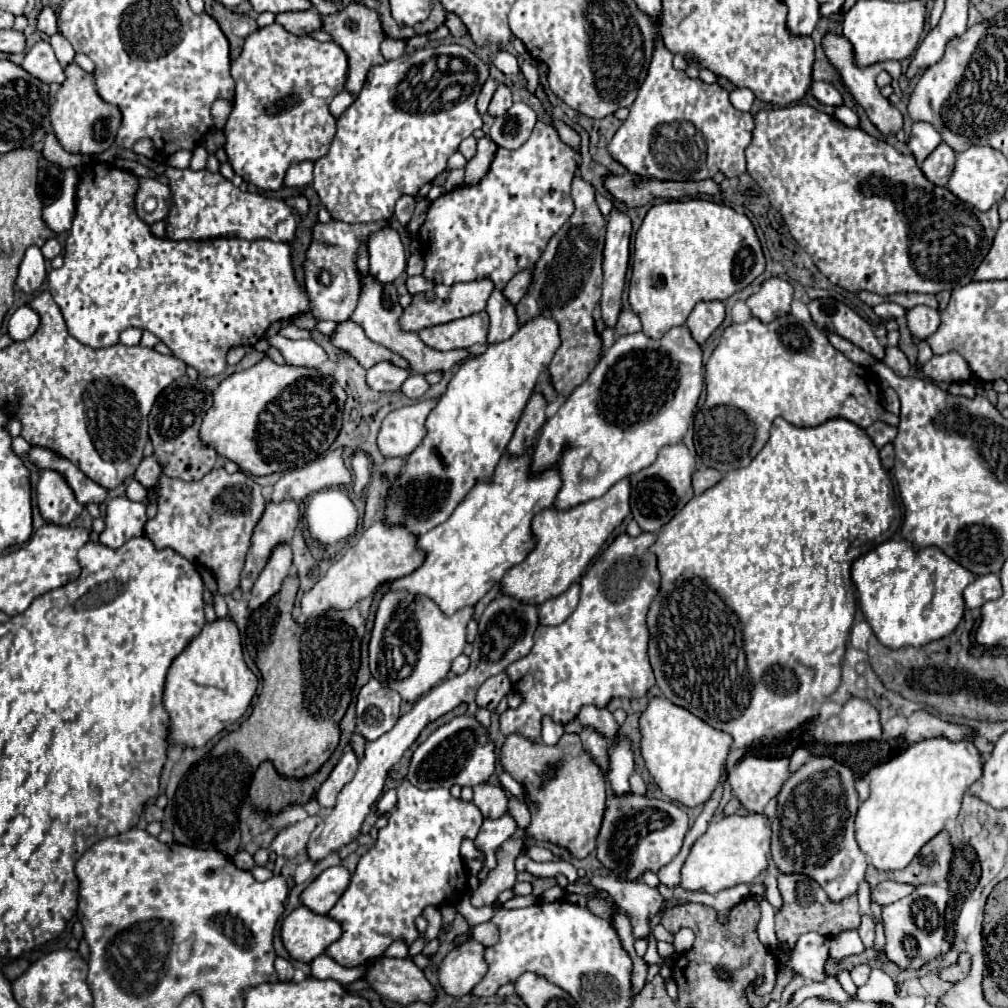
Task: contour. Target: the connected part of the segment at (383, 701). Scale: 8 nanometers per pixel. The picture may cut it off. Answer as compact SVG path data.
M371 677L357 695L357 733L367 741L379 739L397 723L399 705L399 693L381 687L381 683Z

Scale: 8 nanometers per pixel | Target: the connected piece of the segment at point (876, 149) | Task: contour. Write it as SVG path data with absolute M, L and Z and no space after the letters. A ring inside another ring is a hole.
M787 105L787 107L765 109L765 111L757 113L755 115L753 141L745 149L745 157L747 157L747 171L759 183L759 187L769 195L769 203L783 215L783 221L787 223L793 239L809 253L811 261L819 267L819 271L831 283L835 283L835 285L839 285L847 291L853 291L853 293L865 289L865 291L877 293L877 295L895 295L895 293L931 293L931 295L937 295L941 291L953 291L957 287L963 287L969 281L973 281L973 275L975 275L977 267L981 265L981 261L985 259L985 255L989 253L993 237L997 233L997 227L999 227L997 205L993 205L989 211L983 213L983 211L975 209L973 205L963 203L947 187L933 185L923 175L923 171L919 169L913 155L903 155L895 147L891 147L889 143L871 137L863 129L847 127L841 121L837 121L835 117L821 113L821 111L815 111L809 105Z

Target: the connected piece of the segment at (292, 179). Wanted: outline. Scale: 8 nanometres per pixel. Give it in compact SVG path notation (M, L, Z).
M311 161L297 163L297 165L291 165L289 167L289 171L285 175L285 185L287 187L305 189L311 183L313 183L313 163Z

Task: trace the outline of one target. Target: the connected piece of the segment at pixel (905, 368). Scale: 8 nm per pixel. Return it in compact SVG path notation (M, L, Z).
M887 347L885 349L885 365L891 367L901 377L907 377L909 375L909 369L911 369L905 353L899 347Z

